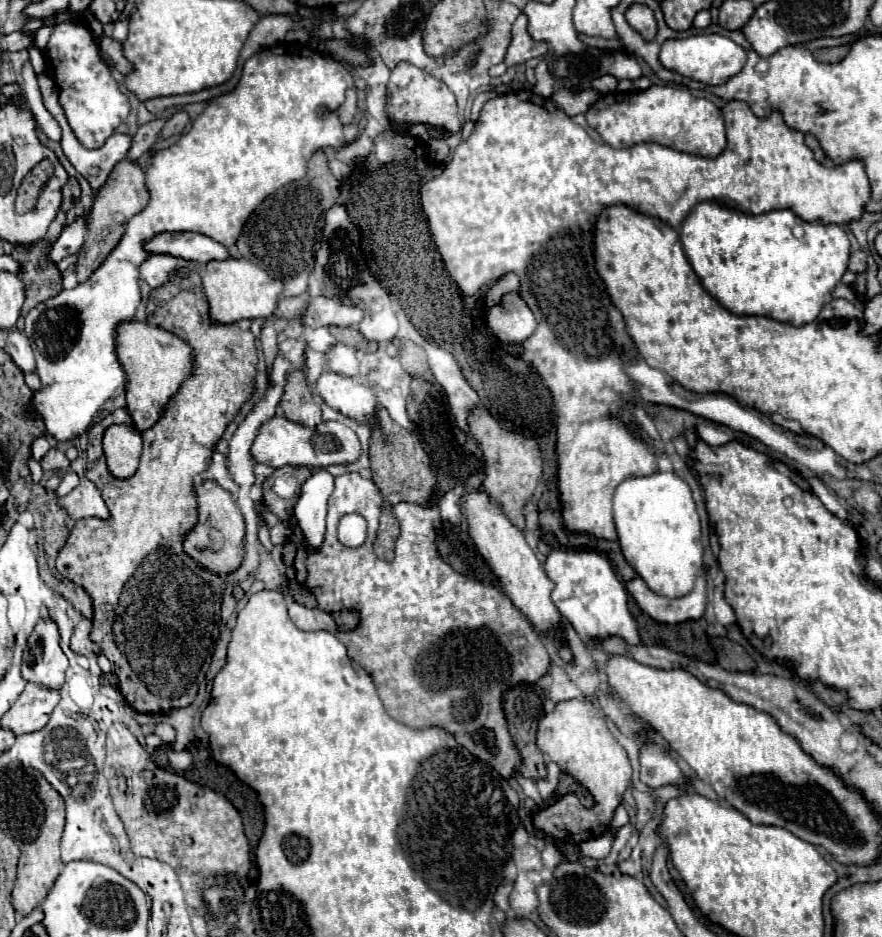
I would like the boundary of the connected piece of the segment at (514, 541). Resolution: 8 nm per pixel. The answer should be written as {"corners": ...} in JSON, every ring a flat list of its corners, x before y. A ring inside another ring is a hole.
{"corners":[[475,486,475,488,467,490,459,500,459,508,461,508,461,514,467,524,471,540,475,542,481,556,489,562,493,572,499,576,501,586,509,594,511,602,535,624,535,628,539,632,553,634,561,622,559,612,551,600,553,582,547,578,535,552,525,542,523,532,511,524,511,520,503,512,503,508,491,500,491,496,483,490,483,486]]}

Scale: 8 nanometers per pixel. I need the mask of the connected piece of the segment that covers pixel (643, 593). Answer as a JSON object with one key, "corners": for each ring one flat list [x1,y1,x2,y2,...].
{"corners":[[699,576,697,582,695,582,695,590,691,590,689,594,685,594,681,598,671,600,671,598,655,594,643,582,643,578,633,578,631,582,627,582,627,590,637,600,639,608,645,614,649,614,653,620,665,622,665,624,699,620,705,614,705,606,707,606,705,588,707,588,707,582,705,582,703,576]]}

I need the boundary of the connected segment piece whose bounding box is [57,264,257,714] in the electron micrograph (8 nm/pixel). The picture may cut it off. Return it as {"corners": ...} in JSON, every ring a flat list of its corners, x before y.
{"corners":[[199,264,195,270,181,268,173,272,167,282,167,288,155,288,147,304,149,324,153,324,155,320,155,326,183,338,193,348,195,370,191,378,169,400,161,420,151,430,141,434,143,452,141,452,139,470,133,474,133,478,119,480,111,476,103,456,103,448,95,446,99,444,99,438,103,436,105,430,89,432,87,476,101,490,103,500,107,500,107,506,111,508,111,520,99,520,99,518,77,520,67,544,61,548,57,556,57,570,61,570,61,574,71,582,75,582,77,586,85,588,85,592,93,600,95,616,93,616,91,640,99,644,101,652,107,658,113,640,115,652,111,652,109,660,113,662,113,672,119,680,121,694,125,698,149,698,151,714,189,706,195,700,199,684,205,678,205,672,209,670,215,644,219,640,219,622,221,622,219,610,221,610,225,582,223,578,217,576,205,578,207,576,205,570,201,570,183,552,183,540,187,532,195,528,199,516,193,478,209,468,219,438,225,434,229,422,237,416,241,406,253,396,255,376,257,376,257,348,255,348,253,332,241,330,237,322,219,324,211,320,209,302,203,294,203,282,200,276,203,269,205,265]]}

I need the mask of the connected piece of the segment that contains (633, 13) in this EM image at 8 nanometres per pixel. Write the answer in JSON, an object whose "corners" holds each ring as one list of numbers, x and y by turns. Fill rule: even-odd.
{"corners":[[631,6,629,10,629,24,647,40,651,42,657,34,657,24,653,12,647,6]]}

